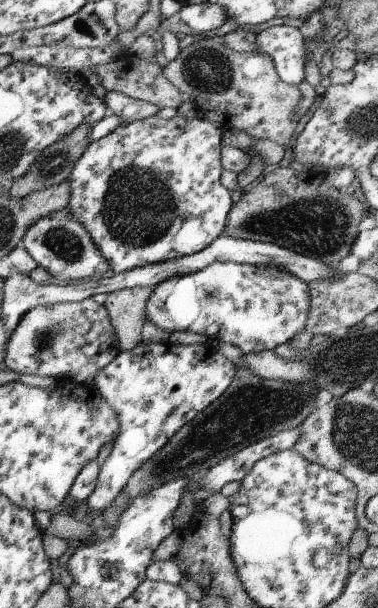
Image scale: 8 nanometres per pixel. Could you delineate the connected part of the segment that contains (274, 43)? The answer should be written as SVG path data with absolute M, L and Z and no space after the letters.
M274 25L257 29L257 50L266 52L273 58L277 74L289 84L299 86L307 70L306 46L297 27Z

